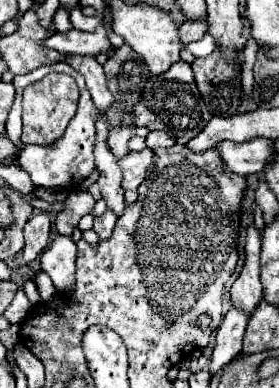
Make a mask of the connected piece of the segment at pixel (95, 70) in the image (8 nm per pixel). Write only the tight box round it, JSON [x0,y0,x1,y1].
[64,55,114,113]

